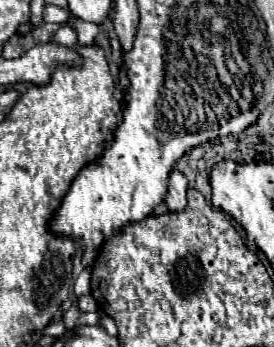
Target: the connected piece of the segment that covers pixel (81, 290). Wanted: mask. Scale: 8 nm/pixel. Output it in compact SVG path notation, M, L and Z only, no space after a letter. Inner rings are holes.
M92 267L85 268L78 276L74 284L74 294L76 298L90 293Z

